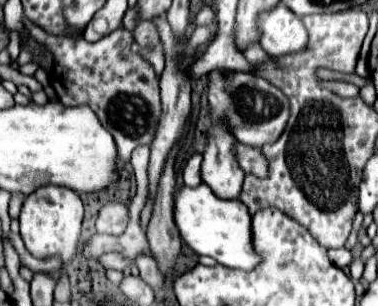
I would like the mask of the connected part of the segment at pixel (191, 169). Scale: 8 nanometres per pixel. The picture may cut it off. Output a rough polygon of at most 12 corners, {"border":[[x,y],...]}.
{"border":[[193,155],[183,171],[187,187],[203,183],[199,167],[201,155]]}

